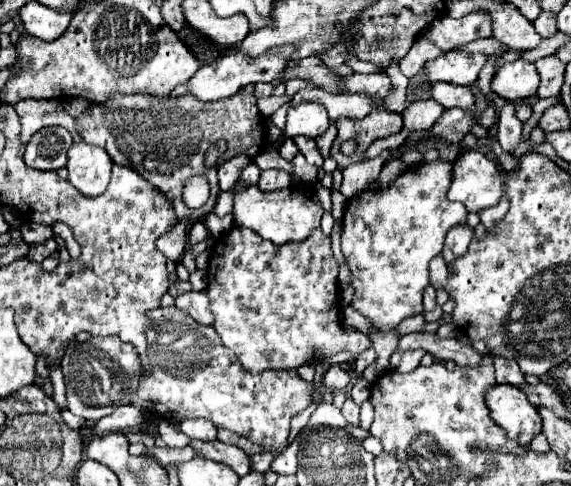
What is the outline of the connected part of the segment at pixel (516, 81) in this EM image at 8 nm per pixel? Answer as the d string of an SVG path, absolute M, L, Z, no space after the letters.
M524 59L504 63L492 79L492 91L498 97L504 97L506 101L532 97L536 95L538 85L540 85L540 75L536 71L536 65Z

